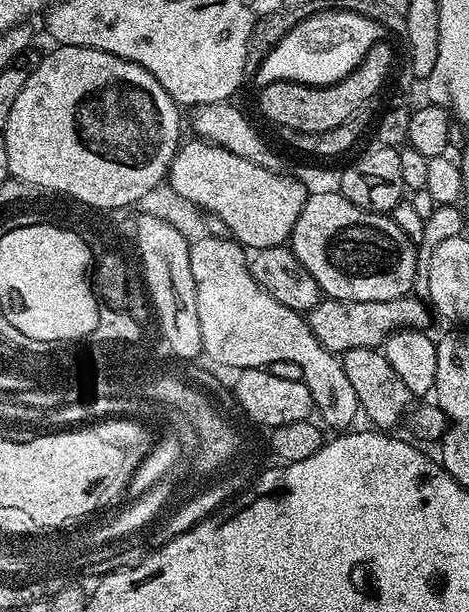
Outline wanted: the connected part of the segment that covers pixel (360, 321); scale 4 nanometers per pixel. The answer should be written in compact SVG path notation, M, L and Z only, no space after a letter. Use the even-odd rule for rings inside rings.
M413 295L387 301L341 301L335 297L326 297L310 310L308 320L312 335L316 335L322 346L330 353L341 355L356 347L378 349L385 346L386 338L399 329L425 330L430 315L432 313L427 302Z

